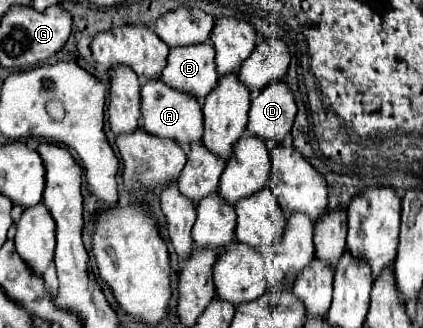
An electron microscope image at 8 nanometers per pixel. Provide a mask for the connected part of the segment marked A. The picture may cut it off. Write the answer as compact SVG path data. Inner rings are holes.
M150 80L142 84L142 126L148 134L158 136L158 138L168 138L174 140L180 148L188 150L194 142L202 140L204 134L204 122L202 122L202 106L196 102L196 98L172 90L164 86L160 80Z

